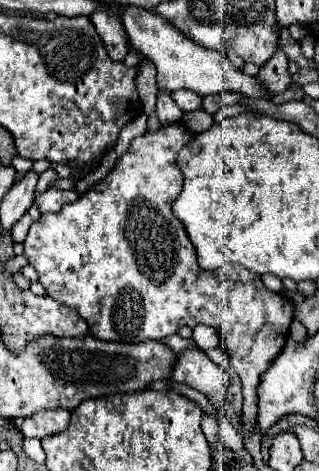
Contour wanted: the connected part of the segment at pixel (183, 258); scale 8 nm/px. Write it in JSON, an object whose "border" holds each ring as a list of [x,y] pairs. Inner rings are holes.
{"border":[[[167,124],[155,132],[137,136],[129,150],[115,162],[115,168],[97,182],[91,190],[81,194],[57,214],[43,214],[29,230],[25,256],[37,270],[39,282],[47,294],[65,304],[89,324],[95,338],[111,342],[137,344],[143,340],[163,340],[175,334],[181,326],[207,324],[221,332],[227,356],[243,382],[243,424],[253,428],[257,414],[257,384],[271,360],[283,350],[289,326],[295,314],[293,302],[283,294],[271,292],[261,282],[261,276],[241,266],[223,266],[219,270],[203,270],[197,264],[195,248],[183,228],[173,216],[173,200],[181,194],[181,172],[177,166],[177,152],[193,140],[193,132],[183,124]]]}

